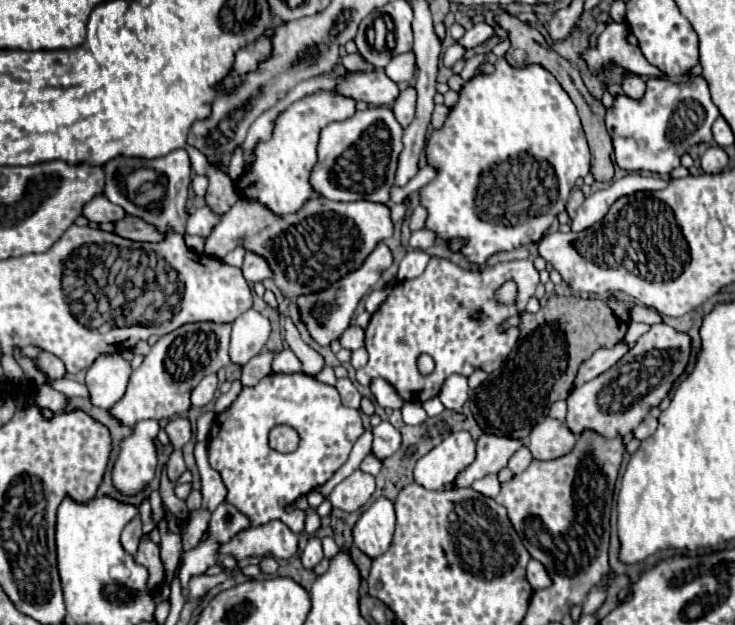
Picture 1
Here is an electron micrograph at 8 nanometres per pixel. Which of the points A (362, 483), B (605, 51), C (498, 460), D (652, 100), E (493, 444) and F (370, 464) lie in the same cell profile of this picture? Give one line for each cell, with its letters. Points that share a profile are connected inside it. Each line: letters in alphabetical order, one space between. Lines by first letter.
A
B
C E
D
F

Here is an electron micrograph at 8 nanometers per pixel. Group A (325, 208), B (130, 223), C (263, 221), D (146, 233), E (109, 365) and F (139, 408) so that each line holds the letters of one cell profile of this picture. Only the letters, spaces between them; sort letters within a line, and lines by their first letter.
A C
B D
E
F

